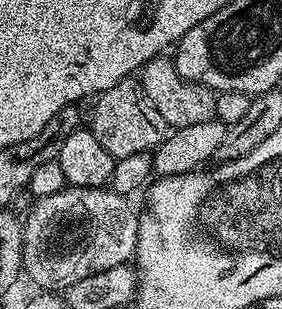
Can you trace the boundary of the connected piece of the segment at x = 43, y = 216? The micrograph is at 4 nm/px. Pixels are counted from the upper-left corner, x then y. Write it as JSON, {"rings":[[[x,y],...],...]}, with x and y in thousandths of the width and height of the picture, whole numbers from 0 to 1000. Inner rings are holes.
{"rings":[[[238,599],[199,634],[156,634],[117,657],[78,718],[78,867],[163,945],[220,945],[234,929],[415,861],[443,861],[479,832],[489,803],[493,696],[450,644],[376,608]]]}

